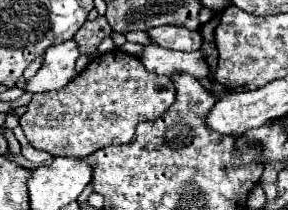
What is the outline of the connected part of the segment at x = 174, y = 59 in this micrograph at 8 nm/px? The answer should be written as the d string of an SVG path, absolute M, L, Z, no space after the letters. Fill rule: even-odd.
M151 44L143 50L139 60L149 72L155 72L155 74L167 74L167 76L189 74L197 80L211 76L211 68L199 50L173 52L173 50L165 50L161 46Z

